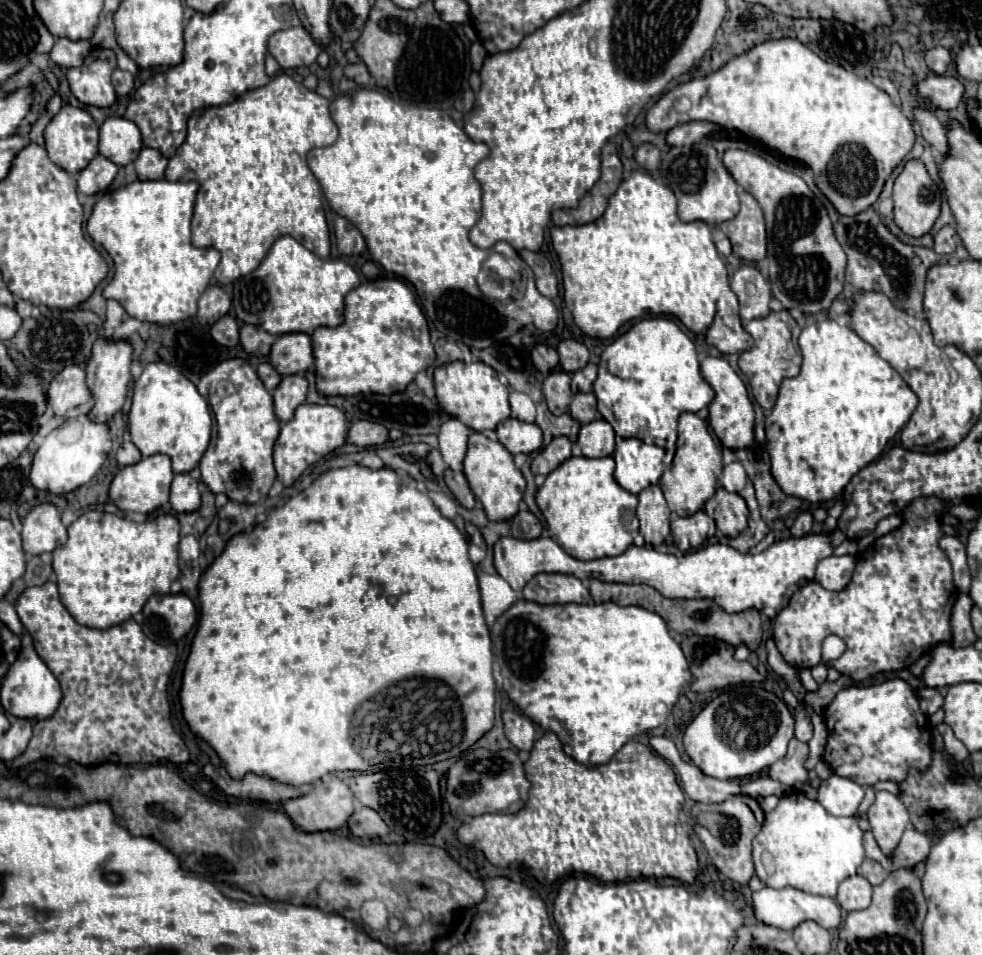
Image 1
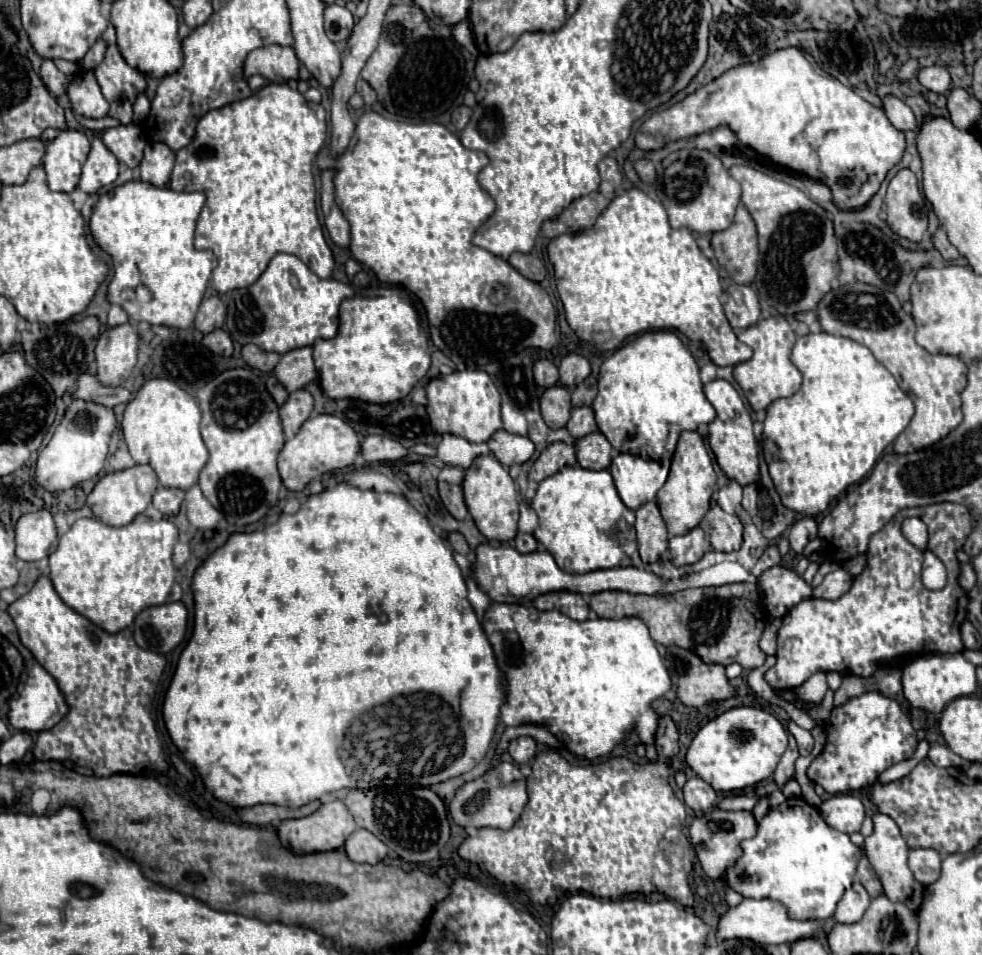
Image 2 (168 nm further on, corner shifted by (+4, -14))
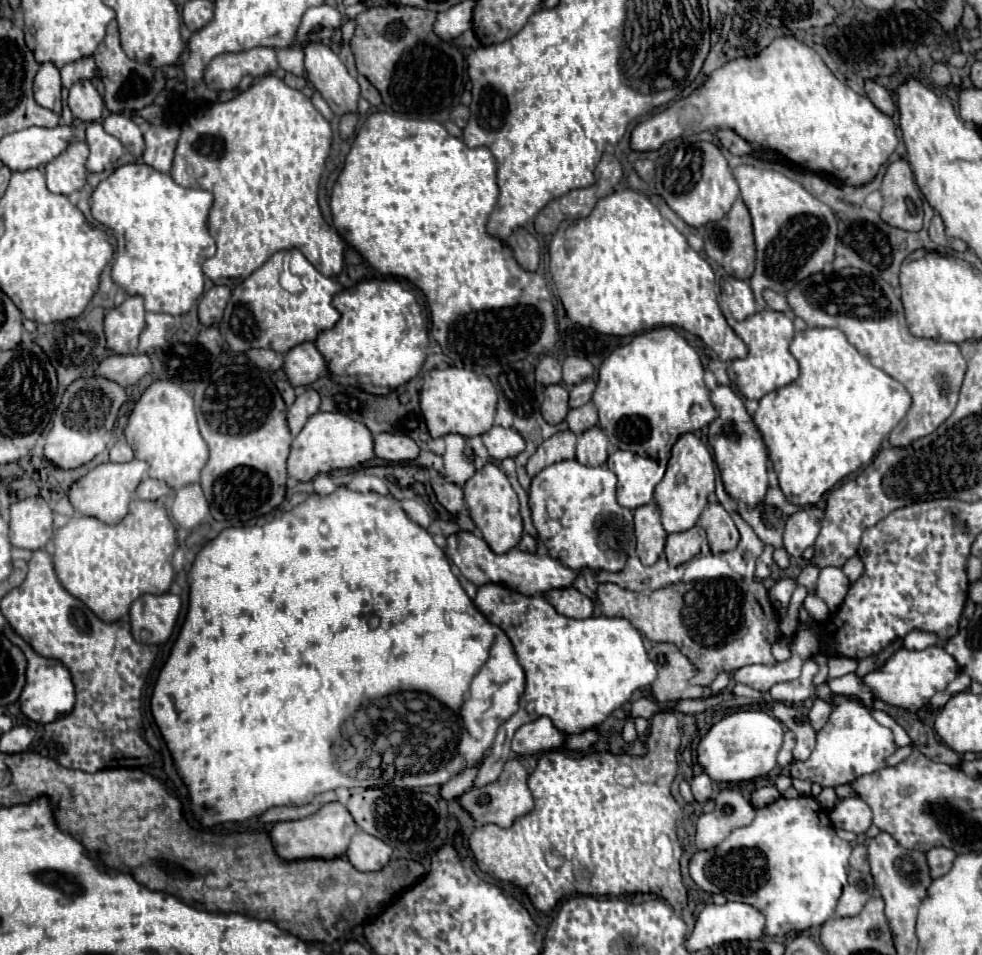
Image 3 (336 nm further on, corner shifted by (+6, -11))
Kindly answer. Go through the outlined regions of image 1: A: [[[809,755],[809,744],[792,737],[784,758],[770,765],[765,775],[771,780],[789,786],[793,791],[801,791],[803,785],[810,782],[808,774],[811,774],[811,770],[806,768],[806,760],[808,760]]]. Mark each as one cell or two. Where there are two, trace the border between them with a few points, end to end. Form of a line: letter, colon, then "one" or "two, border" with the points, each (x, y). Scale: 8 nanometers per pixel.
A: one

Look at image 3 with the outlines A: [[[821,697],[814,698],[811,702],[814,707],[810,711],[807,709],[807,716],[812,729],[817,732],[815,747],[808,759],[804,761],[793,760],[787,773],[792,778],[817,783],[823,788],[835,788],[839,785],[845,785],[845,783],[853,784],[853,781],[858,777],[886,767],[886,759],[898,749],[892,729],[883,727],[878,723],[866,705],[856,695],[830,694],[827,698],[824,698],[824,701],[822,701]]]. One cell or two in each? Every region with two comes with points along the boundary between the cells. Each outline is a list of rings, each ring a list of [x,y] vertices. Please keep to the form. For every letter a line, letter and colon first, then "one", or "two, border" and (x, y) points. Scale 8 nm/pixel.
A: two, border (827, 698), (831, 706), (830, 712), (827, 720), (817, 732)

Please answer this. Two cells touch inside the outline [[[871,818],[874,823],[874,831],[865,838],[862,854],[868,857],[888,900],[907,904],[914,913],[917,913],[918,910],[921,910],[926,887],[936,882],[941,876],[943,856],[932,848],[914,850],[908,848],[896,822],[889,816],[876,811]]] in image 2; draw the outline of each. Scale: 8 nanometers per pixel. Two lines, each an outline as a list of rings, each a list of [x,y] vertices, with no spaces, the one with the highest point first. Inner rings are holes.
[[[878,811],[871,818],[874,823],[874,831],[865,838],[862,854],[868,857],[883,886],[883,893],[888,897],[888,900],[907,904],[914,913],[917,913],[918,910],[921,910],[927,886],[917,881],[909,868],[908,855],[910,848],[904,842],[904,838],[902,838],[900,830],[892,818],[880,814]]]
[[[932,848],[910,849],[908,865],[916,880],[926,885],[933,884],[941,876],[943,856]]]

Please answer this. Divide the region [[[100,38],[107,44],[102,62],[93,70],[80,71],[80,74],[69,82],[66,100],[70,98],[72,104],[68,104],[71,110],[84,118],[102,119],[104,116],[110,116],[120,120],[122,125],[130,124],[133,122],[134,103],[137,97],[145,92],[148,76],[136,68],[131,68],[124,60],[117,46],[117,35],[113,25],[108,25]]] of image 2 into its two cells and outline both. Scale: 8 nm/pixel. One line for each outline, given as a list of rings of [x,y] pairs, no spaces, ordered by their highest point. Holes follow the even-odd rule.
[[[108,25],[100,38],[107,44],[106,53],[102,62],[93,69],[93,72],[96,81],[100,85],[102,95],[104,95],[109,105],[109,114],[107,116],[120,120],[122,125],[130,124],[133,122],[134,103],[137,97],[145,92],[148,76],[144,75],[140,70],[136,70],[136,68],[131,68],[124,60],[117,46],[117,35],[113,25]]]
[[[93,70],[80,71],[80,74],[69,82],[66,100],[70,98],[69,107],[80,116],[88,119],[104,118],[109,114],[109,105],[102,95]]]

